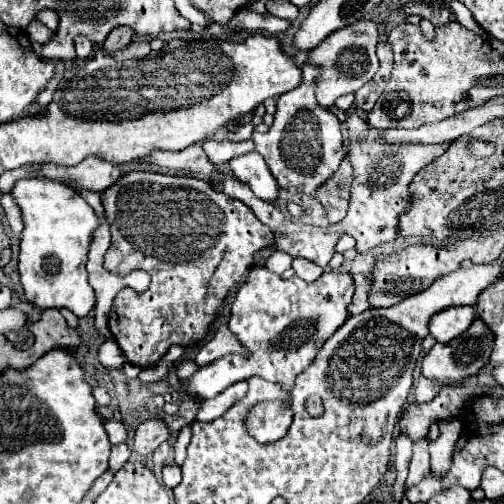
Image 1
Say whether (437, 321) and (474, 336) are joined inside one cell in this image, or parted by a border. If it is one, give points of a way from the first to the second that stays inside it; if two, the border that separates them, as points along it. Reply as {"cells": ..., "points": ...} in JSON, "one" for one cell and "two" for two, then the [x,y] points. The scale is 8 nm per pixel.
{"cells":"two","points":[[437,343],[448,344],[448,342],[455,340],[470,328],[476,317]]}

